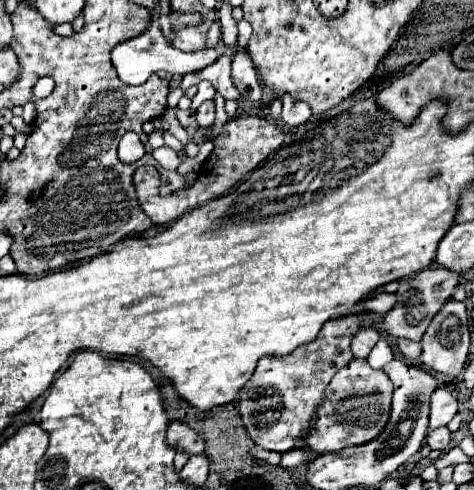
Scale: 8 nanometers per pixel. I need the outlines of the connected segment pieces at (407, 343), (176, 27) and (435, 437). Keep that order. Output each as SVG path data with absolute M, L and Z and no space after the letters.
M399 339L397 347L403 353L403 357L409 359L409 361L417 361L419 355L421 355L421 345L415 343L415 341L411 341L411 339Z
M169 9L169 21L171 21L171 31L181 31L185 27L195 27L203 21L201 13L181 13L175 9Z
M439 427L439 429L429 431L427 433L427 445L431 449L439 449L439 451L449 449L449 445L451 445L451 431L447 427Z

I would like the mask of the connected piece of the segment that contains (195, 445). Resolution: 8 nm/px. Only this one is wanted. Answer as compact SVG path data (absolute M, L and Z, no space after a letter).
M173 421L169 425L167 443L177 451L187 451L189 455L203 453L203 437L183 421Z

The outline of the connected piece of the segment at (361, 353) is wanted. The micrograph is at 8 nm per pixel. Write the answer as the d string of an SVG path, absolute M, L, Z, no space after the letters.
M365 327L361 329L355 337L353 337L353 343L351 343L351 351L355 357L367 357L369 351L373 349L373 343L379 341L379 331L375 327Z

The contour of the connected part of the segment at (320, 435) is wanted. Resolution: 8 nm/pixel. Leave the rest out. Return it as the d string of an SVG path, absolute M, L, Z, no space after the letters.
M353 359L349 365L341 367L331 379L325 391L325 401L317 409L315 423L303 443L309 445L311 451L321 455L375 439L389 419L391 395L393 383L389 383L389 377L383 371L371 369L367 359Z

